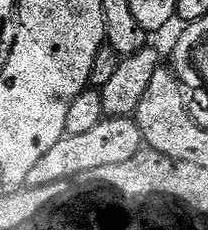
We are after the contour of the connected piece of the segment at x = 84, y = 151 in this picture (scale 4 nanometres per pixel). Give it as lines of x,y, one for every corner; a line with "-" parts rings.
107,117
90,129
88,133
67,135
55,141
49,152
43,153
31,173
27,173
25,187
43,189
43,185
55,185
55,181
67,181
79,177
79,173
91,173
94,169
104,169
111,165
123,165
126,161
138,158
143,151
143,133
133,117

